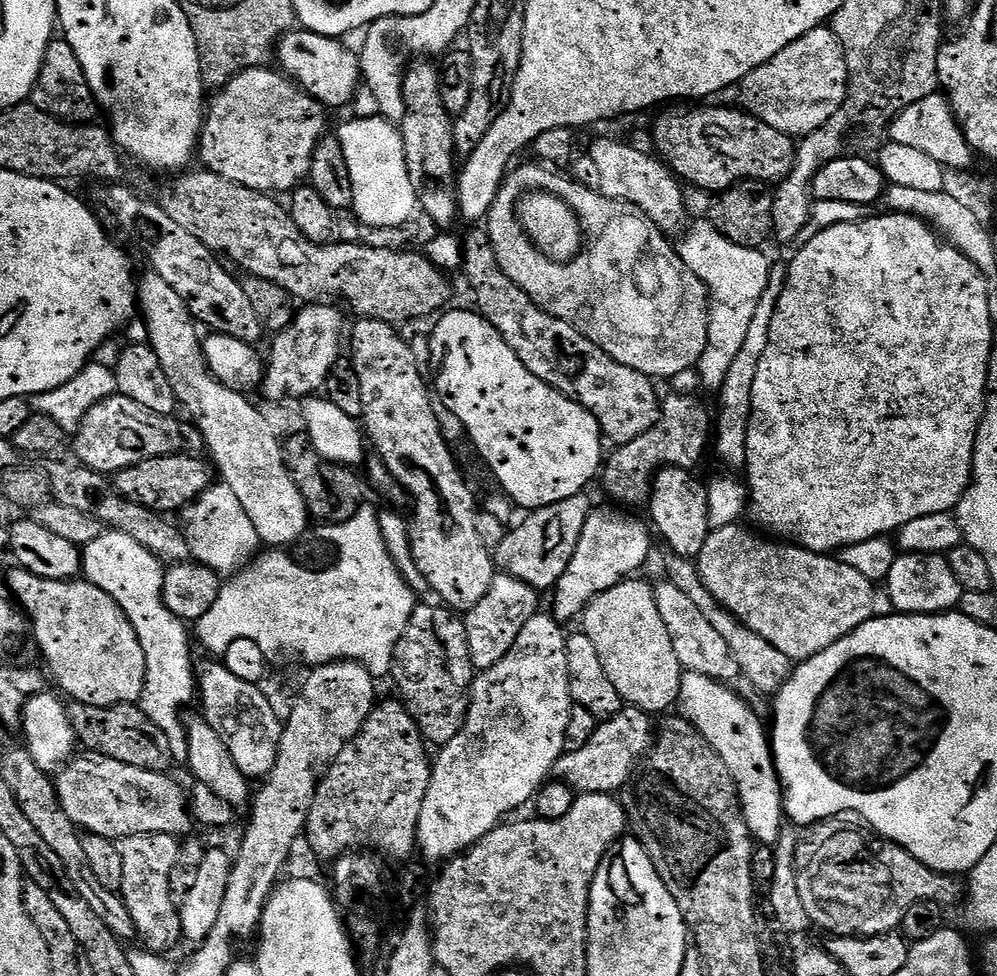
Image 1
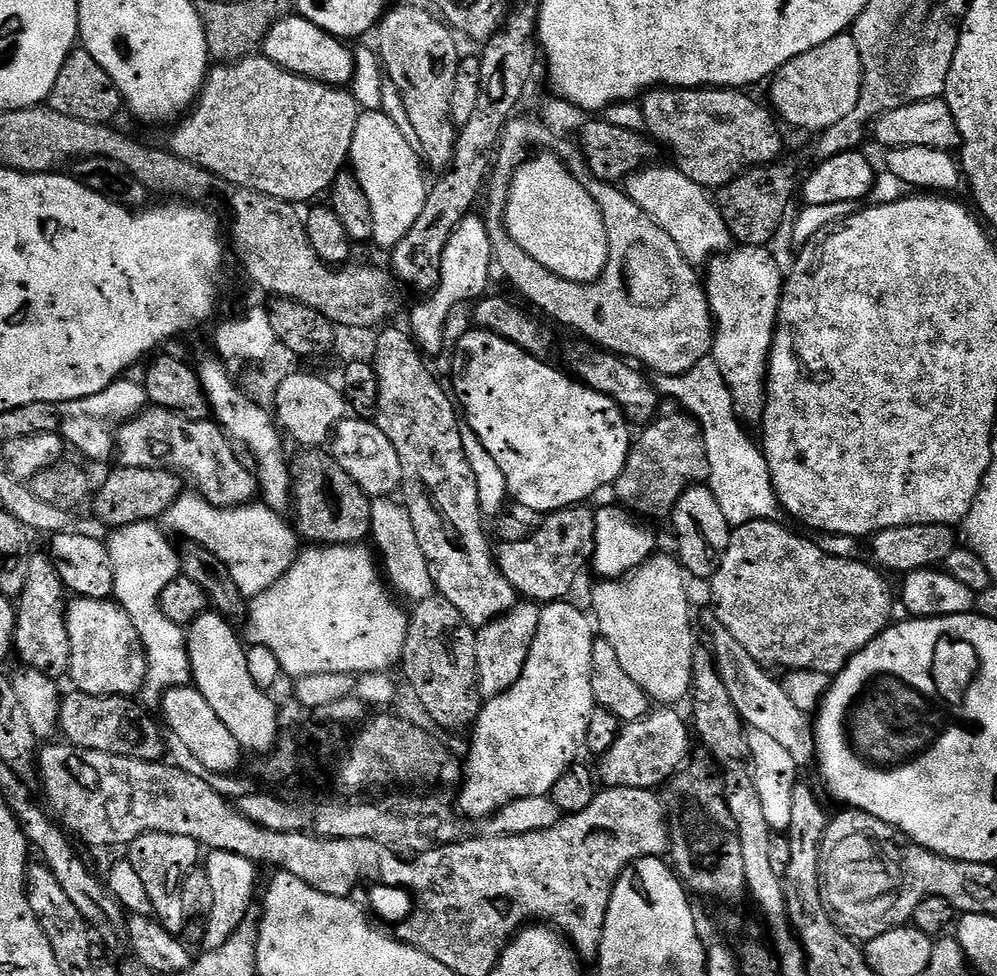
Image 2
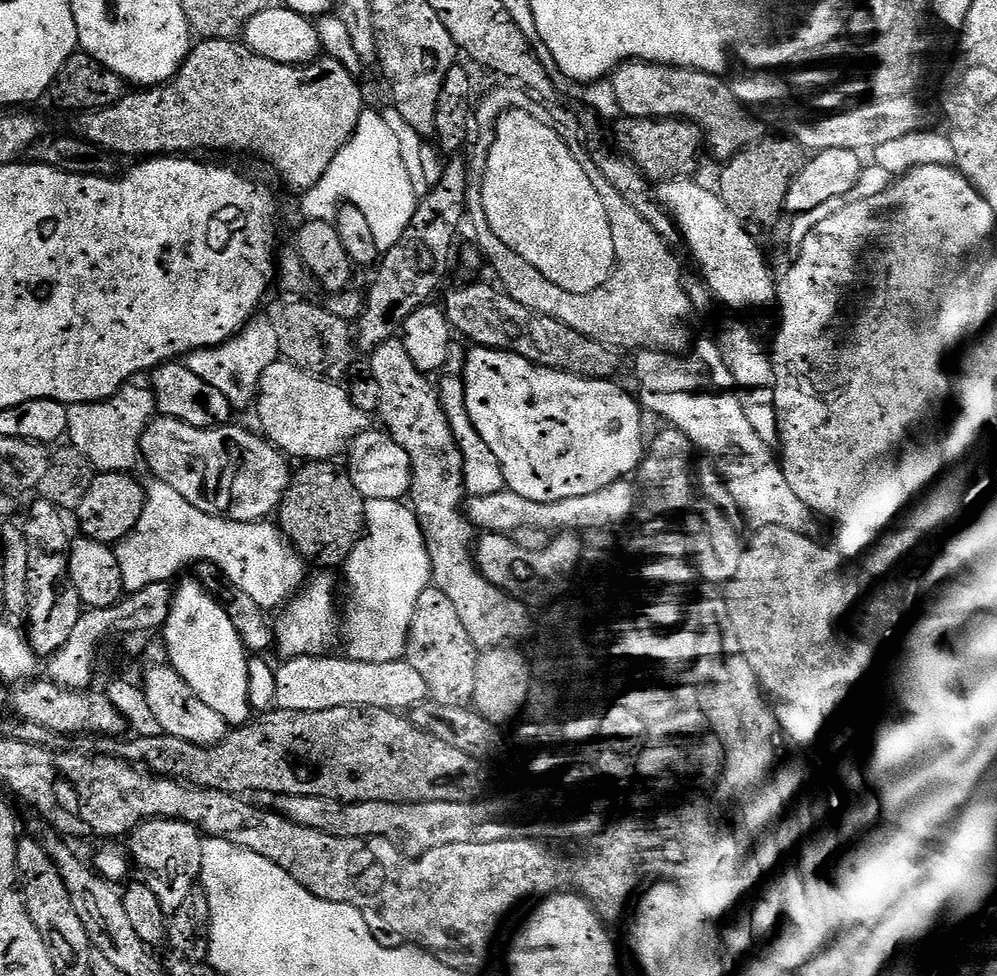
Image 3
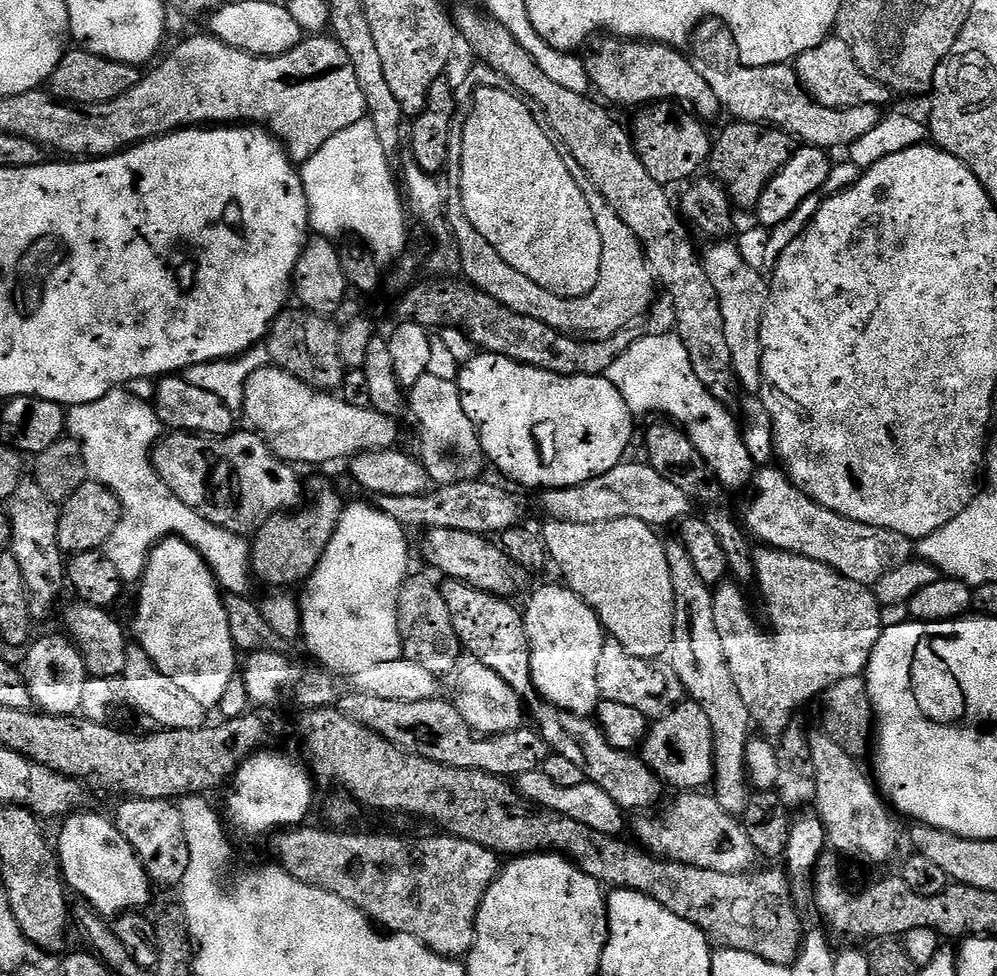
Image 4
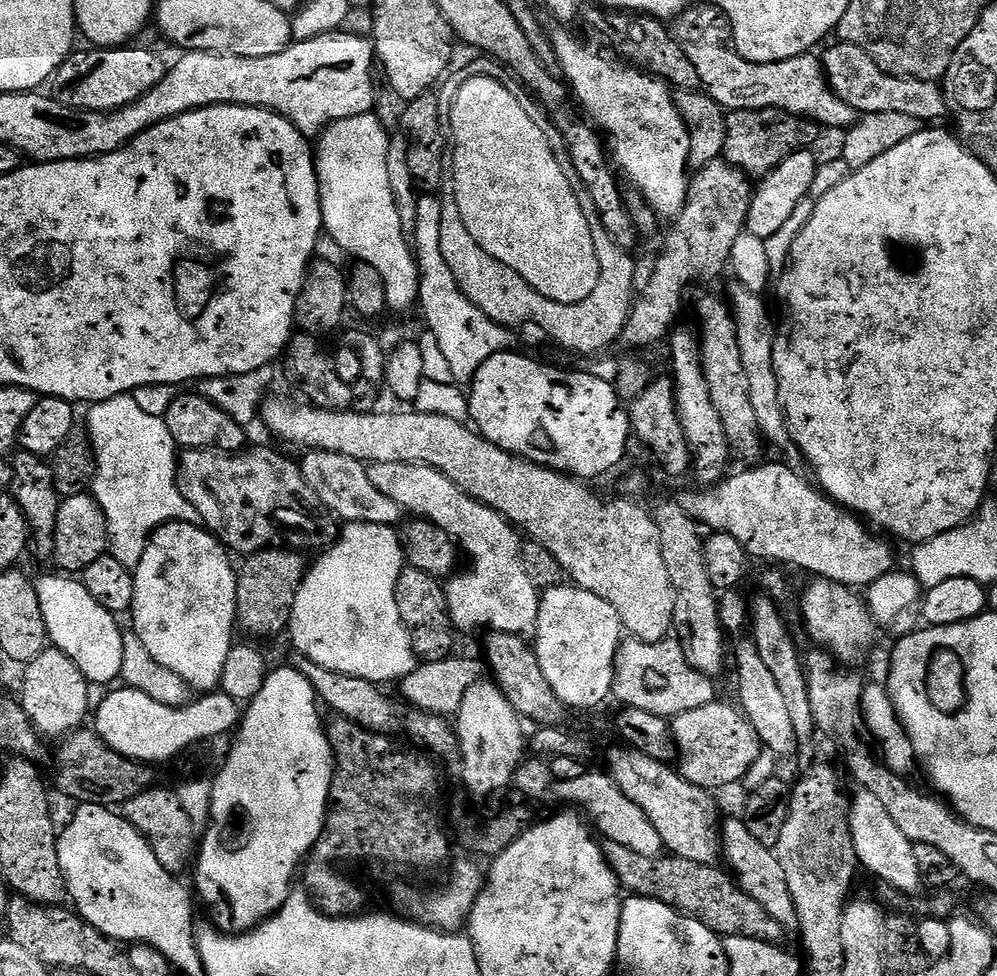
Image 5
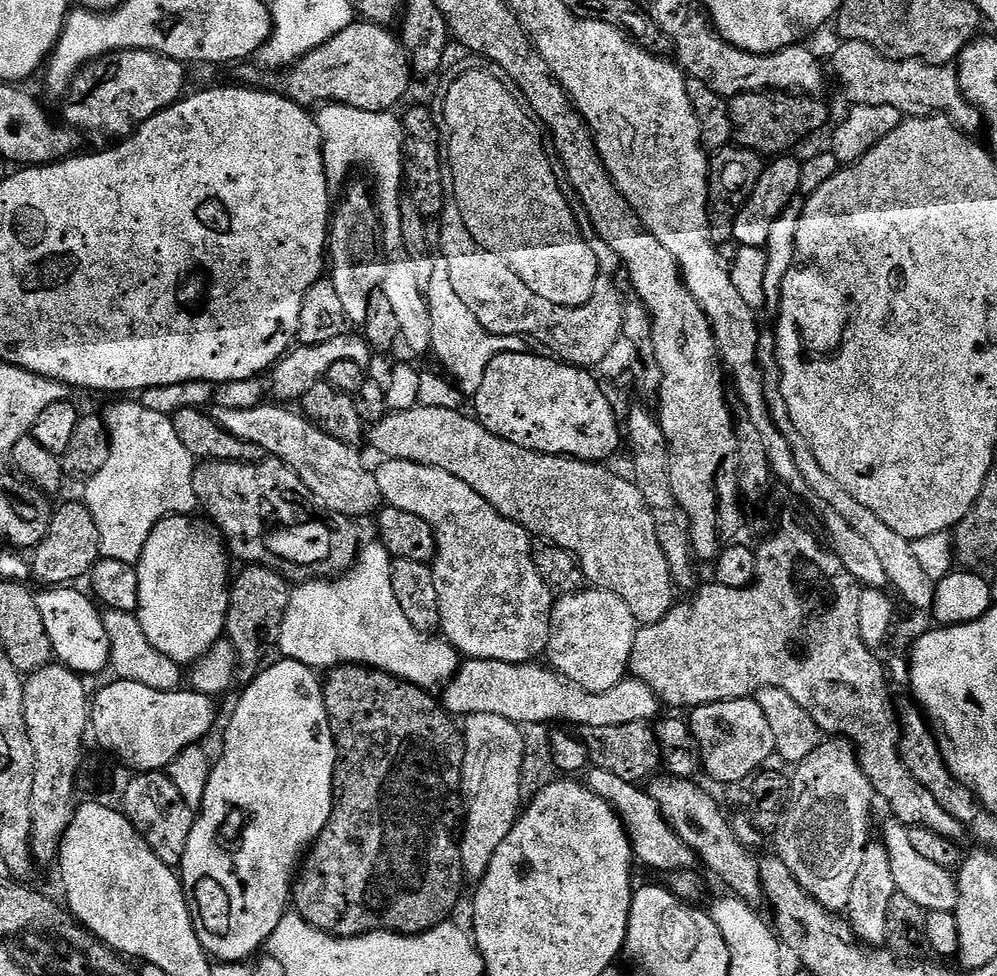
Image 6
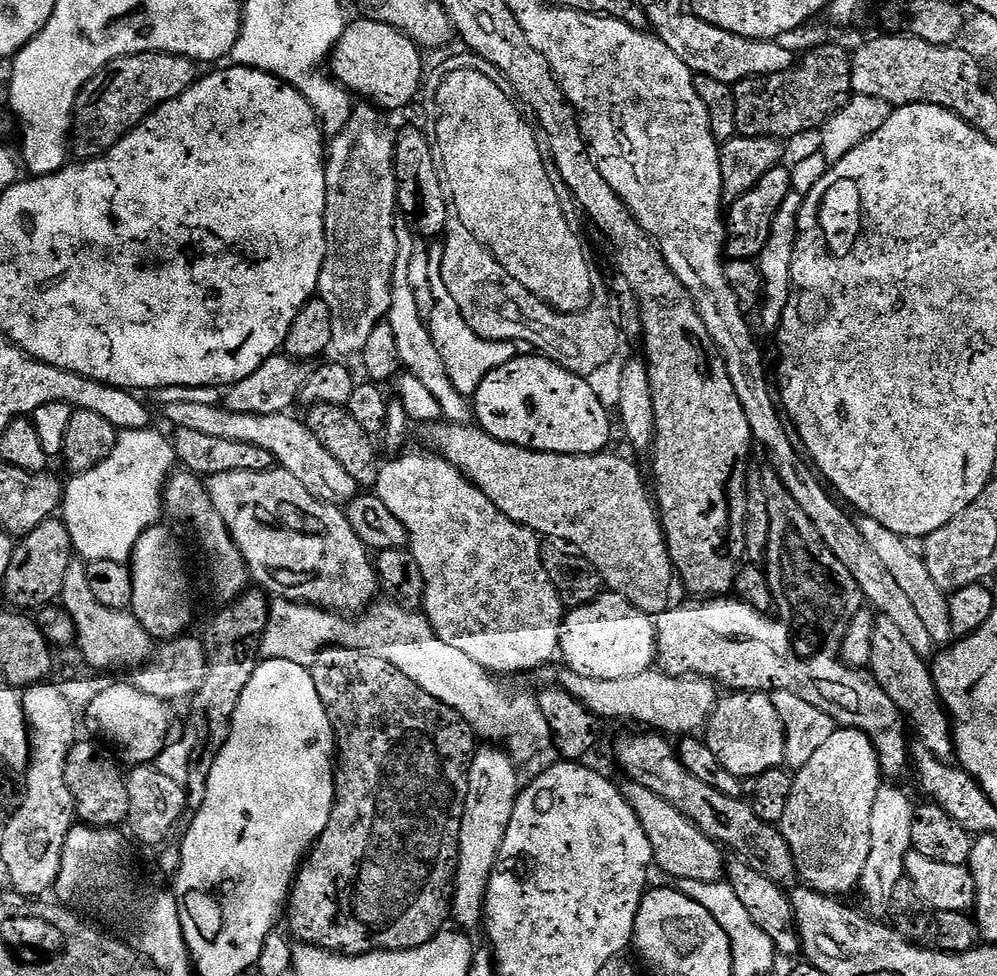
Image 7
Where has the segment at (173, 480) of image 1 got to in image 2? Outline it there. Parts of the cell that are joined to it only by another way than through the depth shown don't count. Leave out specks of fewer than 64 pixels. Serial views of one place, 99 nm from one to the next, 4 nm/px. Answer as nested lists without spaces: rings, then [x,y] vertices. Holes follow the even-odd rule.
[[[116,466],[116,469],[100,484],[100,489],[95,489],[91,497],[92,512],[104,524],[109,524],[109,529],[124,528],[128,524],[152,522],[160,515],[172,501],[177,499],[177,481],[173,473],[163,468],[126,468]]]

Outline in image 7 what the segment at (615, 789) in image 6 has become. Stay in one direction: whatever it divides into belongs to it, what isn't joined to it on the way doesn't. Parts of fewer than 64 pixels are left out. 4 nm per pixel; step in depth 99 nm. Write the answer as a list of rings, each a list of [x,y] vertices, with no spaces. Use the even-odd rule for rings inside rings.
[[[624,782],[619,785],[620,793],[630,802],[630,806],[638,814],[638,822],[646,830],[652,847],[652,859],[655,867],[661,868],[673,881],[693,879],[694,882],[718,884],[726,876],[726,856],[723,856],[721,845],[706,835],[693,820],[687,820],[681,812],[666,798],[658,798],[654,790],[646,790],[646,786]]]

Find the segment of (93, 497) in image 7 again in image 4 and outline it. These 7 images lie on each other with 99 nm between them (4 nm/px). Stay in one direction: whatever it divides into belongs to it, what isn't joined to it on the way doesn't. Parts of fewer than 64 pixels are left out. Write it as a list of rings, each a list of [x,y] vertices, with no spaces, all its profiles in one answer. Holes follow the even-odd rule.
[[[117,390],[98,398],[98,402],[89,404],[74,404],[67,409],[66,420],[70,425],[71,433],[79,440],[84,451],[84,461],[88,467],[89,481],[97,484],[105,484],[108,489],[120,500],[122,515],[118,530],[108,539],[106,554],[110,562],[114,562],[118,572],[125,582],[136,582],[143,577],[149,564],[150,553],[161,541],[169,538],[179,538],[190,546],[194,546],[199,552],[204,553],[204,560],[209,566],[216,564],[232,564],[232,589],[236,594],[244,594],[249,590],[254,581],[253,569],[253,545],[244,540],[239,532],[231,532],[222,526],[214,526],[206,517],[201,516],[186,502],[182,502],[162,482],[152,464],[152,451],[161,439],[161,422],[156,417],[156,409],[151,403],[143,404],[136,396],[131,396],[128,390]]]

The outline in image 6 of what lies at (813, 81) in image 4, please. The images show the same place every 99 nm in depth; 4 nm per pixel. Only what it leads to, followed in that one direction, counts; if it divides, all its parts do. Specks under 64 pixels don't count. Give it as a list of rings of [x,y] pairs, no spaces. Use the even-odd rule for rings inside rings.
[[[845,40],[837,45],[832,68],[849,105],[894,106],[894,110],[909,117],[943,114],[965,134],[981,131],[980,112],[960,93],[960,79],[956,77],[955,67],[884,56],[861,40]]]

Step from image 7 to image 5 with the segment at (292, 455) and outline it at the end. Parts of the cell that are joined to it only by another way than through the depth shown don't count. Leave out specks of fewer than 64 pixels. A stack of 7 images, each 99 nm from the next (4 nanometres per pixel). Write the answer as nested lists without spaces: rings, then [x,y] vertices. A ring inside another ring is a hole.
[[[315,450],[305,451],[303,455],[304,460],[299,461],[299,466],[305,482],[310,486],[310,490],[314,490],[321,505],[327,511],[329,508],[334,515],[341,516],[341,521],[396,526],[405,519],[406,513],[398,506],[398,502],[386,498],[386,494],[382,494],[382,490],[378,490],[378,486],[370,482],[368,469],[361,461],[346,454]]]

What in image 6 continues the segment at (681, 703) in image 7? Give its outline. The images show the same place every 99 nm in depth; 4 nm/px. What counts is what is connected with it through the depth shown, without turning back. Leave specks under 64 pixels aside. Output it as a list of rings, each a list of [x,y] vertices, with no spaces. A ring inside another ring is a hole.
[[[465,659],[456,669],[455,676],[443,685],[442,703],[448,715],[453,718],[467,718],[474,714],[498,714],[498,718],[506,718],[517,726],[524,724],[548,724],[551,720],[561,720],[561,725],[572,726],[576,724],[580,728],[586,726],[622,726],[626,722],[652,722],[661,715],[662,705],[654,693],[635,678],[619,680],[610,690],[601,692],[588,692],[585,688],[572,684],[564,679],[559,672],[543,663],[511,664],[510,662],[498,662],[497,660],[473,660]]]

